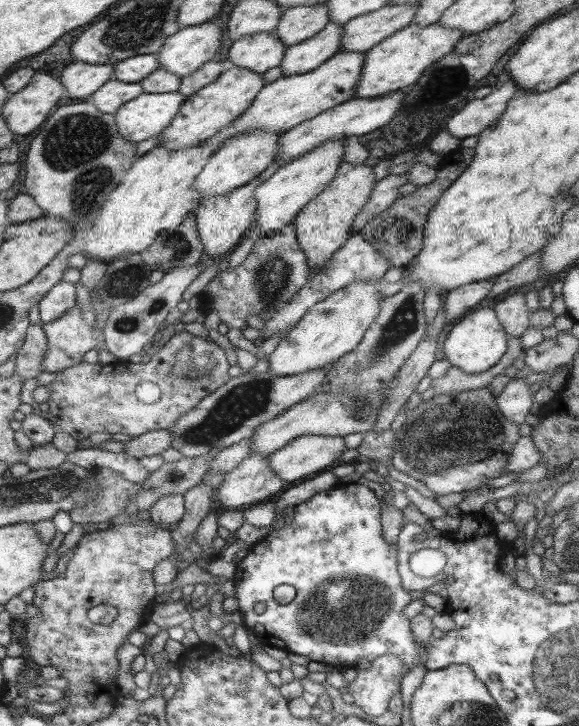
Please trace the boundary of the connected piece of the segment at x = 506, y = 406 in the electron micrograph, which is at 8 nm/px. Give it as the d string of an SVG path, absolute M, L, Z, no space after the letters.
M534 377L510 380L497 399L500 412L518 425L526 420L532 406L532 392L528 380L533 382Z

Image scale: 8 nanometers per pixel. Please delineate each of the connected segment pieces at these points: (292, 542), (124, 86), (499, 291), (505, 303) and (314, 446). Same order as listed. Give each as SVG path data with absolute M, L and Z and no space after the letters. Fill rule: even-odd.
M342 484L342 486L336 486L336 488L312 496L307 502L298 504L293 511L294 521L291 525L285 525L284 528L278 528L278 530L267 534L260 542L253 545L248 554L232 568L230 577L236 587L235 598L238 599L238 610L244 618L244 627L250 628L254 632L261 645L266 644L266 646L274 646L274 648L280 648L287 653L300 654L300 656L306 656L308 660L322 662L326 665L330 664L337 669L346 670L356 667L358 658L366 658L366 660L372 662L378 656L388 654L398 654L400 660L404 660L404 668L408 668L408 671L416 668L416 664L425 666L428 660L428 655L426 655L427 645L419 644L414 633L412 633L411 620L402 616L402 610L410 604L410 600L413 600L413 598L410 598L410 594L406 592L402 585L402 577L399 575L399 549L397 544L389 544L386 542L385 536L382 536L382 526L380 526L382 508L380 508L380 500L374 496L374 492L368 486L362 486L362 484ZM280 584L290 584L296 589L296 598L285 606L279 604L273 598L274 588L280 586ZM259 602L266 604L266 611L260 615L253 610L253 606Z
M112 78L110 82L103 84L94 95L91 95L89 101L100 109L100 112L115 114L123 104L134 100L143 92L140 82L124 82Z
M542 250L534 252L527 256L523 262L516 264L509 272L498 275L498 282L494 283L494 287L488 291L486 300L502 300L504 294L512 288L524 286L524 284L532 284L541 276Z
M516 292L495 304L498 320L502 322L506 334L511 338L519 338L530 326L531 313L526 306L525 294Z
M302 435L286 447L273 452L267 460L269 470L284 483L299 484L310 474L322 473L326 466L346 450L342 436Z

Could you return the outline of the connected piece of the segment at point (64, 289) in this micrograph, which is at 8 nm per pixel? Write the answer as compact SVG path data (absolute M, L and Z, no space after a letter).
M60 280L38 303L40 318L43 323L54 322L62 318L76 304L76 281Z

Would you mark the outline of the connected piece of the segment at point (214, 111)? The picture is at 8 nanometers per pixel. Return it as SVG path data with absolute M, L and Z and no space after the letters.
M236 66L223 72L214 82L187 97L175 121L166 131L160 132L159 144L176 144L176 148L192 148L212 139L212 136L219 135L243 116L265 86L267 83L264 73L250 72Z

